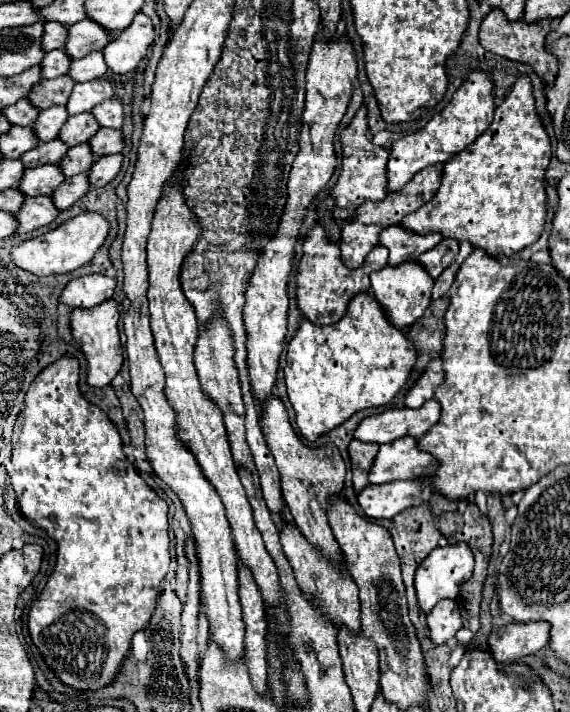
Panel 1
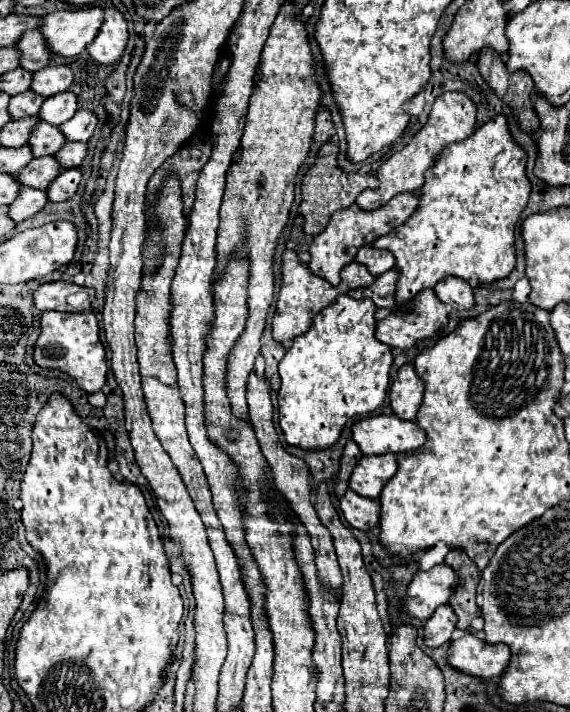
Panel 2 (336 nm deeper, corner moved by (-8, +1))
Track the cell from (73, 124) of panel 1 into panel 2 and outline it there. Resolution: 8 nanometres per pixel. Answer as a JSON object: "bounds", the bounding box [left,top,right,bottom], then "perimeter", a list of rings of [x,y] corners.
{"bounds":[30,121,68,157],"perimeter":[[[40,121],[32,135],[30,135],[30,145],[32,145],[32,153],[34,157],[42,157],[42,155],[52,155],[52,153],[58,153],[64,143],[68,139],[64,137],[64,133],[60,133],[60,129],[56,125],[50,125],[46,121]]]}

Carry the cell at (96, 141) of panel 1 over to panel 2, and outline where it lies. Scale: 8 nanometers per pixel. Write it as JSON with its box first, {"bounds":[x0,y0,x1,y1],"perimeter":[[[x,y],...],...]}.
{"bounds":[54,141,88,169],"perimeter":[[[70,141],[68,145],[64,145],[64,149],[60,149],[60,153],[56,153],[54,157],[62,163],[64,169],[72,169],[72,167],[80,167],[84,157],[88,153],[88,145],[80,143],[80,141]]]}

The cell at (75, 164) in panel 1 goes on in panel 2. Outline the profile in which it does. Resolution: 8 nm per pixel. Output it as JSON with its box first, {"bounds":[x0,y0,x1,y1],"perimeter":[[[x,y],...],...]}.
{"bounds":[16,155,62,189],"perimeter":[[[54,155],[32,159],[16,177],[22,185],[34,189],[48,189],[48,185],[62,173],[62,165],[56,161]]]}

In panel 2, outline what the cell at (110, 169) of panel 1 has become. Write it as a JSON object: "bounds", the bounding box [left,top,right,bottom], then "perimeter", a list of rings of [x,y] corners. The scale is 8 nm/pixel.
{"bounds":[48,169,82,201],"perimeter":[[[80,169],[62,171],[62,175],[56,177],[56,181],[52,181],[52,185],[48,187],[48,199],[50,201],[70,199],[76,193],[80,181],[82,181],[82,171]]]}

